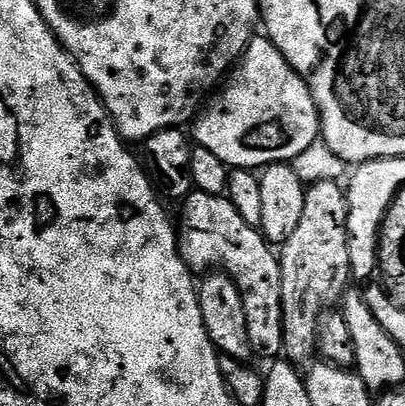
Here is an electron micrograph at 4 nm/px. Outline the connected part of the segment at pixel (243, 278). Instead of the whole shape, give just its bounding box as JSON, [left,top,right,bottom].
[178,190,284,361]

